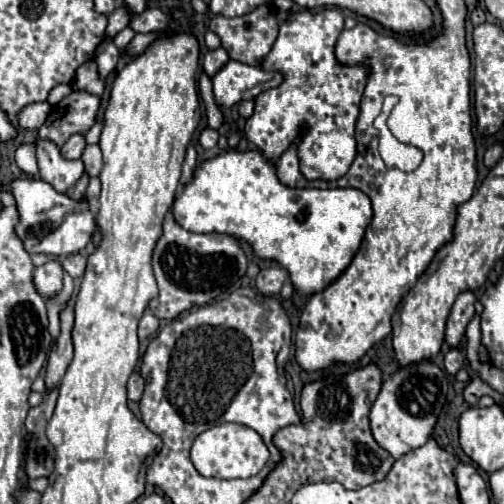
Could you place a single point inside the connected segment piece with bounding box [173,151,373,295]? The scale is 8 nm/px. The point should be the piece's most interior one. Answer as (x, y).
(314, 234)

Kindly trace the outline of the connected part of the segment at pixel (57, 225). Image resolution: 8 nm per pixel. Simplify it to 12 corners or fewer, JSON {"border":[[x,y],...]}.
{"border":[[41,179],[15,195],[15,231],[31,255],[71,255],[91,241],[87,201]]}

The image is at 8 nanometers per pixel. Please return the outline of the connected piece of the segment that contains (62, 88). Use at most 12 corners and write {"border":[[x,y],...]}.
{"border":[[65,83],[55,85],[49,91],[47,103],[55,105],[67,97],[73,89]]}

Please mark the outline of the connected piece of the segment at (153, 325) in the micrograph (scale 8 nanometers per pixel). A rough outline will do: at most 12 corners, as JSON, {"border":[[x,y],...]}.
{"border":[[145,309],[139,321],[139,337],[149,339],[159,329],[159,319]]}

